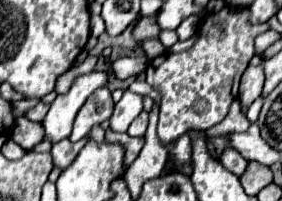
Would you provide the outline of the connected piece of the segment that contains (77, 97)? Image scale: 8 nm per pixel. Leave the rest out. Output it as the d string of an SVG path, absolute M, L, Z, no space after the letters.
M90 71L90 73L76 77L72 87L68 89L68 93L56 95L54 103L50 105L48 115L42 121L42 125L46 129L46 139L52 139L52 143L56 143L56 141L68 137L72 131L74 119L76 119L80 107L84 105L84 101L88 99L88 95L94 89L106 85L108 79L110 79L108 71Z

